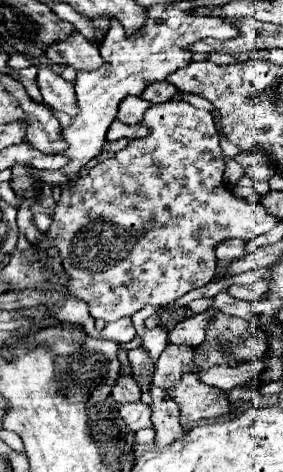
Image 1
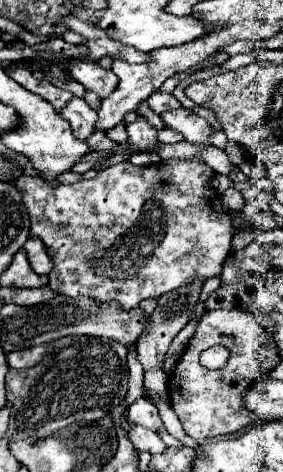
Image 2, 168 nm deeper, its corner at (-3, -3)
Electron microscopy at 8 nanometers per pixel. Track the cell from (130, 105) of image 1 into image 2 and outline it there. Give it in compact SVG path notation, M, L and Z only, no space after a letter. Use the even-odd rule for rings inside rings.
M139 117L135 123L127 125L129 143L137 151L149 151L157 143L157 129L153 129L145 117Z

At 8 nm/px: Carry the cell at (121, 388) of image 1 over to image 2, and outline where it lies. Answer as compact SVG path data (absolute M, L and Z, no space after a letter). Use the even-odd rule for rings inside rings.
M143 397L137 399L133 405L127 407L127 419L129 419L131 423L143 425L143 427L147 427L147 429L151 429L151 431L155 431L155 433L159 433L159 431L165 429L165 427L163 427L163 421L159 419L157 407L155 407L151 401L143 399Z

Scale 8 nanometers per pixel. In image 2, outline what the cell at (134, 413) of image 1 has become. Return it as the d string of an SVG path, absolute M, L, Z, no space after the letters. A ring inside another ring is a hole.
M133 425L133 427L131 427L129 439L131 439L131 443L133 443L133 447L135 447L137 451L147 451L147 453L151 453L151 455L155 455L155 453L165 453L165 451L167 451L167 447L165 447L165 443L161 441L161 437L159 437L157 433L153 433L153 431L141 427L141 425Z

